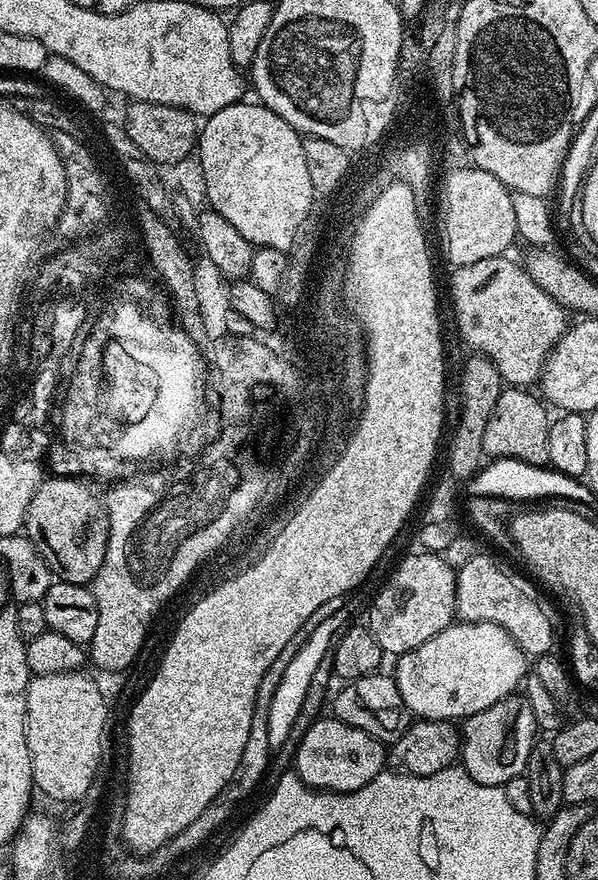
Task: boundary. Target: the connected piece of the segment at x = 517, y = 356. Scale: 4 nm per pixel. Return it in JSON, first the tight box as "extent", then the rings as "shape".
{"extent":[452,255,570,388],"shape":[[[507,255],[494,258],[482,258],[482,262],[474,262],[470,266],[455,269],[452,276],[452,308],[456,311],[456,328],[459,339],[472,347],[471,351],[483,354],[493,360],[505,385],[517,388],[528,388],[539,381],[544,363],[552,353],[559,340],[570,327],[570,316],[557,300],[550,298],[534,278],[530,278],[527,267],[508,260]]]}

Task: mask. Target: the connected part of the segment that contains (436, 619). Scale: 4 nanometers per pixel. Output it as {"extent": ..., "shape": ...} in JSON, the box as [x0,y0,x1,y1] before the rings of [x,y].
{"extent":[366,552,456,658],"shape":[[[416,552],[408,556],[392,572],[392,577],[380,588],[380,593],[371,597],[366,611],[366,626],[374,634],[378,646],[389,657],[399,658],[405,652],[422,646],[430,638],[434,638],[442,630],[446,630],[454,622],[456,616],[456,574],[443,555],[432,552]]]}

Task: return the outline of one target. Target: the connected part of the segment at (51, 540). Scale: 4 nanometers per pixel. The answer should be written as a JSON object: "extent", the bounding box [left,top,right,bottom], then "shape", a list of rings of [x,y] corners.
{"extent":[23,475,108,585],"shape":[[[49,475],[40,481],[38,490],[34,490],[34,498],[24,515],[23,535],[34,542],[34,550],[42,554],[46,566],[50,566],[53,577],[59,578],[65,584],[91,585],[92,579],[104,561],[106,542],[108,541],[108,510],[103,499],[100,500],[87,488],[85,481],[71,476]]]}

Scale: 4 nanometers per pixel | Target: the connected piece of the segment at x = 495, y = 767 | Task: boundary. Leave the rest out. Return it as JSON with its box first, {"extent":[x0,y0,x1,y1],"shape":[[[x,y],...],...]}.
{"extent":[459,694,538,788],"shape":[[[513,694],[463,721],[459,763],[474,782],[498,788],[527,769],[530,750],[537,739],[538,729],[530,702],[523,695]]]}

